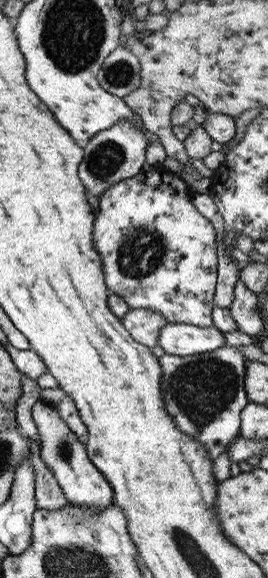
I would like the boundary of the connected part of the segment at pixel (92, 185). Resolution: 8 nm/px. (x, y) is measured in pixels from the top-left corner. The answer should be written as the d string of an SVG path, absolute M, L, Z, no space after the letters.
M121 119L108 129L96 132L96 135L82 145L83 158L77 167L77 174L86 196L100 197L111 185L134 177L145 163L147 146L147 139L129 119Z

